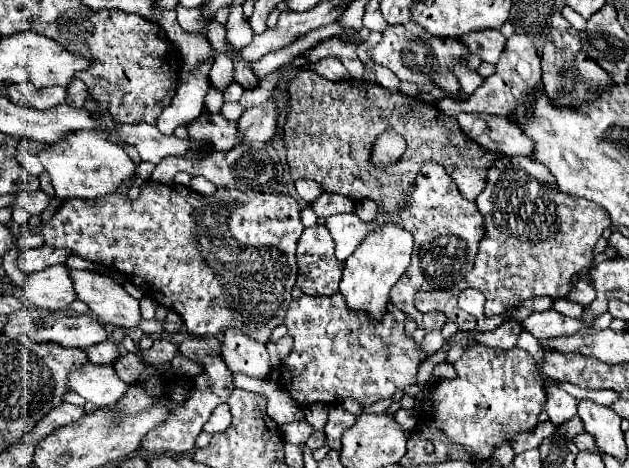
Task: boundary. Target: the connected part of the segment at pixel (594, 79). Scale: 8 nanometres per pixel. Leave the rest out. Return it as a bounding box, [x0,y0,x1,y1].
[541,44,613,106]

